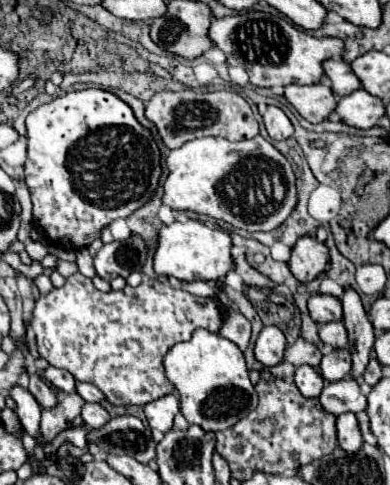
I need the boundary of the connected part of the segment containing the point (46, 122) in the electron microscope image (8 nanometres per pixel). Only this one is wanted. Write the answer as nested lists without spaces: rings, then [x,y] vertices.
[[[90,88],[76,90],[38,106],[26,118],[28,158],[26,158],[26,188],[32,198],[34,224],[42,228],[52,244],[84,248],[100,230],[116,220],[128,218],[134,210],[152,198],[160,180],[160,150],[150,130],[146,130],[132,114],[132,108],[108,90]]]

